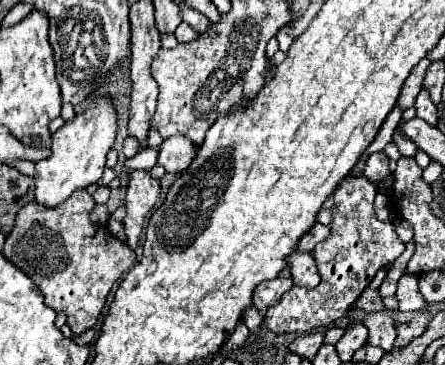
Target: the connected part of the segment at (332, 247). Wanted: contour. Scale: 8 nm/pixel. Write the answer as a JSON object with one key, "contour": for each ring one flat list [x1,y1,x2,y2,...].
{"contour":[[350,176,344,180,342,188,338,188,338,196,334,196,336,212,330,224,330,236,312,250,322,282,316,288,290,288,278,304,266,310,264,326,268,330,276,334,306,334,328,326,348,312,348,308,360,298,362,290,372,282,372,278,384,264,394,262,404,252,406,244,394,232,394,226,384,224,376,218,374,196,376,184,366,180,364,176]]}

